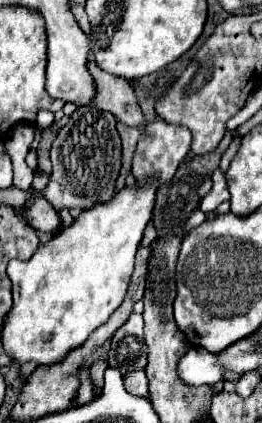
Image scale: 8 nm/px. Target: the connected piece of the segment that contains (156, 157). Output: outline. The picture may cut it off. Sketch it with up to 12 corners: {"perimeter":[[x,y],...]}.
{"perimeter":[[147,124],[133,156],[137,182],[165,184],[191,150],[191,130]]}

